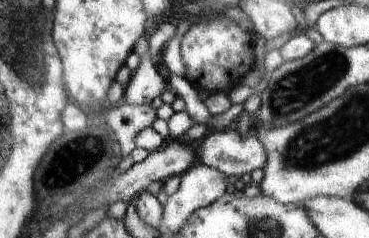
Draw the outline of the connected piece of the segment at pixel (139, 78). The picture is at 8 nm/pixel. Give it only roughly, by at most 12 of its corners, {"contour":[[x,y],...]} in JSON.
{"contour":[[145,35],[132,53],[140,58],[123,100],[151,104],[168,80],[159,75],[149,57]]}

